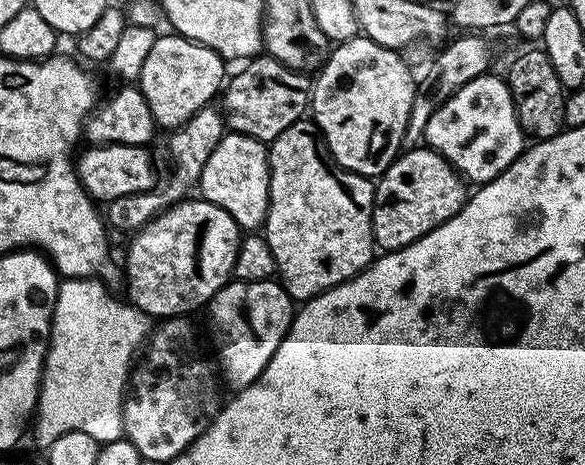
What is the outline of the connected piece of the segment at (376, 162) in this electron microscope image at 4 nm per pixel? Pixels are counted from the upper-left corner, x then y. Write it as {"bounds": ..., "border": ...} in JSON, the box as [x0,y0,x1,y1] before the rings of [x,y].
{"bounds":[310,37,417,177],"border":[[[363,37],[335,44],[329,50],[328,58],[310,87],[310,119],[320,131],[332,160],[339,167],[359,175],[379,177],[400,155],[405,146],[404,134],[416,92],[417,80],[414,75],[412,79],[412,73],[413,68],[405,62],[400,51],[391,51]]]}

